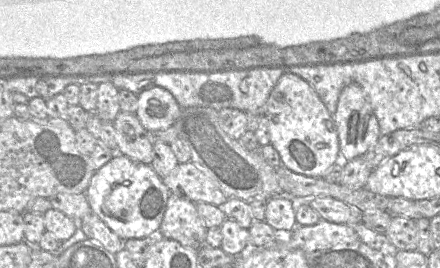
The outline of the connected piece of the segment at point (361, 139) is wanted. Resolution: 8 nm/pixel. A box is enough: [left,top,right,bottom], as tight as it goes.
[332,84,381,161]

